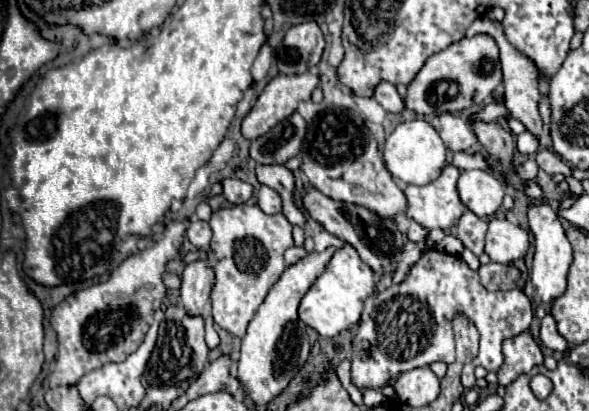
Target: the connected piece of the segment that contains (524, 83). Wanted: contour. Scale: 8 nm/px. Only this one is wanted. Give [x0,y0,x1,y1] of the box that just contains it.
[466,17,542,137]

